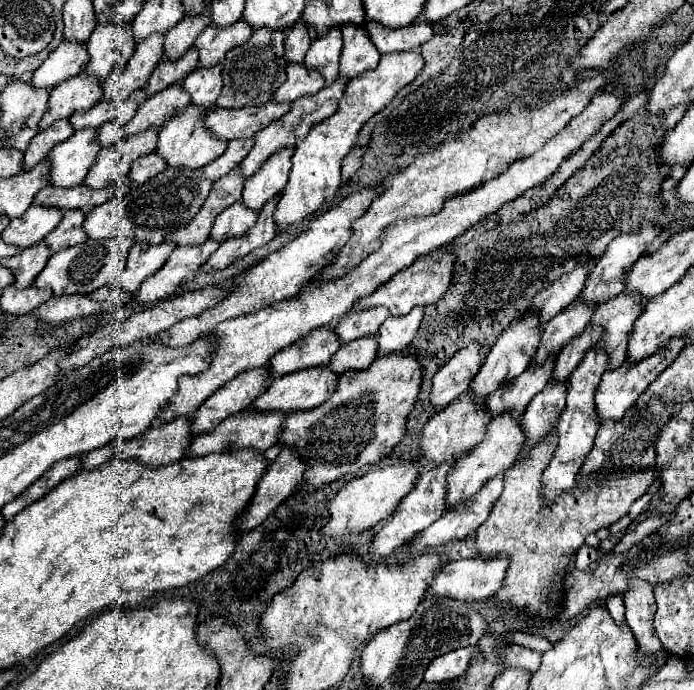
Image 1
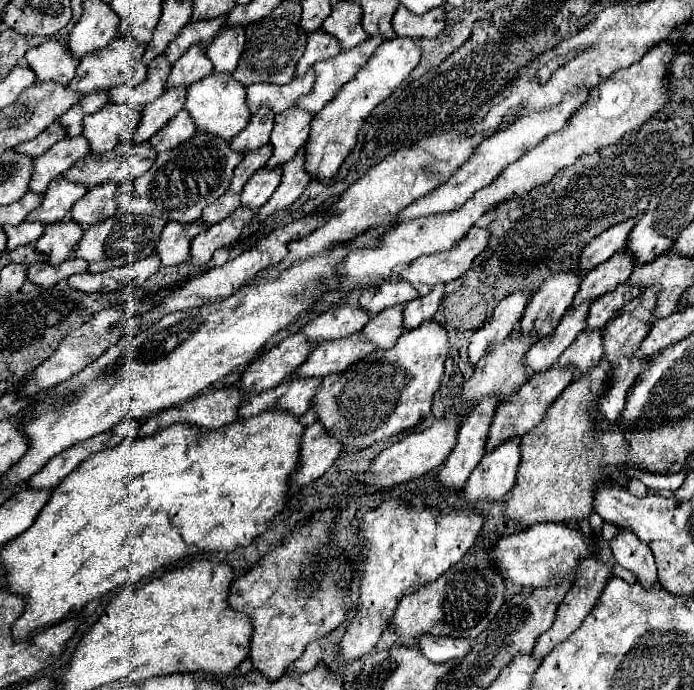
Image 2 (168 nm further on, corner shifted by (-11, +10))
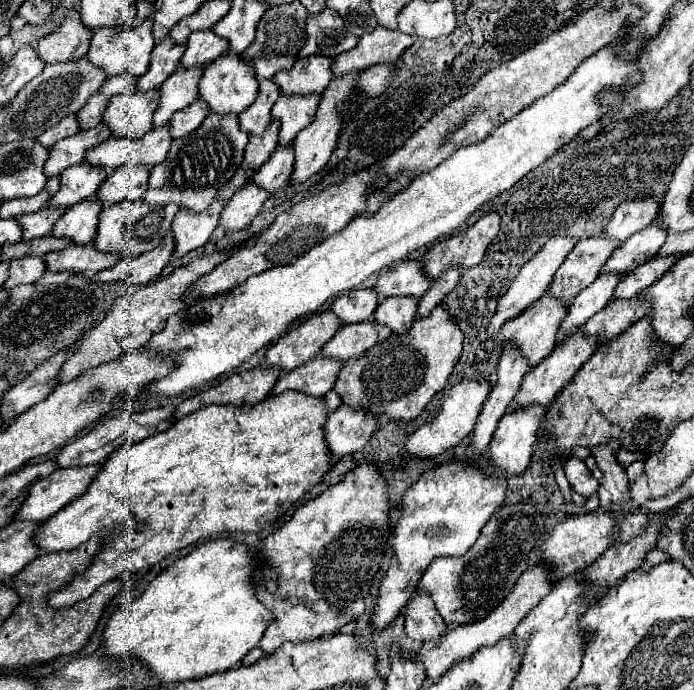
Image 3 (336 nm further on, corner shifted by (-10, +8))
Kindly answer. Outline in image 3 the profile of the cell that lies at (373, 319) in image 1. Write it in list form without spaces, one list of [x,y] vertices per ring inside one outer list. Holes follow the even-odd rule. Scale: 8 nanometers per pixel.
[[[402,261],[378,279],[374,291],[378,293],[380,299],[396,297],[396,295],[420,299],[420,295],[426,293],[428,287],[430,287],[430,279],[422,275],[420,261]]]

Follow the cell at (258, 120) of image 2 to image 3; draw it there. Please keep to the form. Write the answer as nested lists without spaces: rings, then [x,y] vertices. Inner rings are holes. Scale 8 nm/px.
[[[262,81],[256,101],[240,115],[240,129],[248,135],[262,135],[272,121],[270,109],[278,97],[278,87],[274,87],[270,81]]]

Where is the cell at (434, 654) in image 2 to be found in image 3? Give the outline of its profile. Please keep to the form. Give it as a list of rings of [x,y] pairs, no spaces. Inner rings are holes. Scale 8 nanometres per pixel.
[[[414,595],[406,605],[406,633],[416,641],[434,641],[448,631],[434,603],[426,595]]]

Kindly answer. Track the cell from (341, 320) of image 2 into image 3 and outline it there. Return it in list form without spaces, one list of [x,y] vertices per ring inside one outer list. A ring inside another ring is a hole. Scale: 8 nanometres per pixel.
[[[354,289],[346,295],[340,295],[332,303],[330,311],[340,319],[342,325],[352,325],[370,321],[376,307],[378,307],[378,295],[374,295],[372,289]]]

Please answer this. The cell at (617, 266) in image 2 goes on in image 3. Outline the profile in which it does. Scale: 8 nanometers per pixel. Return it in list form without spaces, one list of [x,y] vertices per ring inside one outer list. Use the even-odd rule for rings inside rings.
[[[650,223],[640,233],[634,233],[632,237],[628,237],[610,255],[610,259],[606,261],[602,271],[614,271],[614,273],[626,275],[634,267],[650,261],[656,255],[658,247],[662,247],[664,241],[666,241],[666,231],[658,231],[658,227],[654,227],[654,223]]]

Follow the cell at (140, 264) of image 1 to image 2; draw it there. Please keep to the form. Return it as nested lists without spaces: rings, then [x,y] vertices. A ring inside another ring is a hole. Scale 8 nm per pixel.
[[[169,221],[161,233],[161,241],[157,245],[157,253],[161,257],[161,265],[179,265],[187,261],[191,241],[195,235],[203,233],[207,225],[203,221],[193,221],[191,225],[179,225],[177,221]]]

